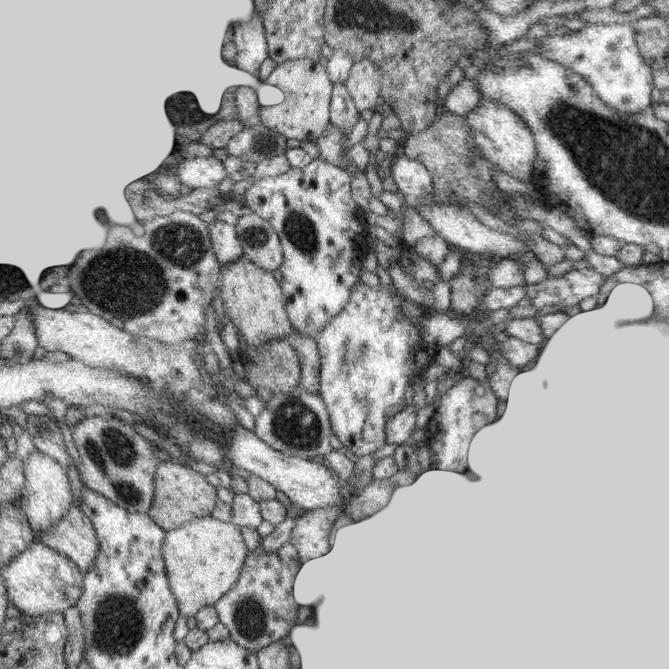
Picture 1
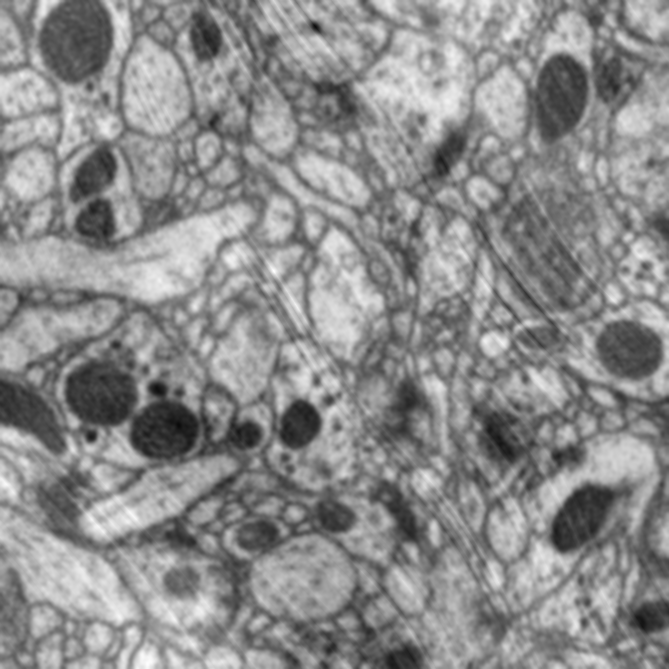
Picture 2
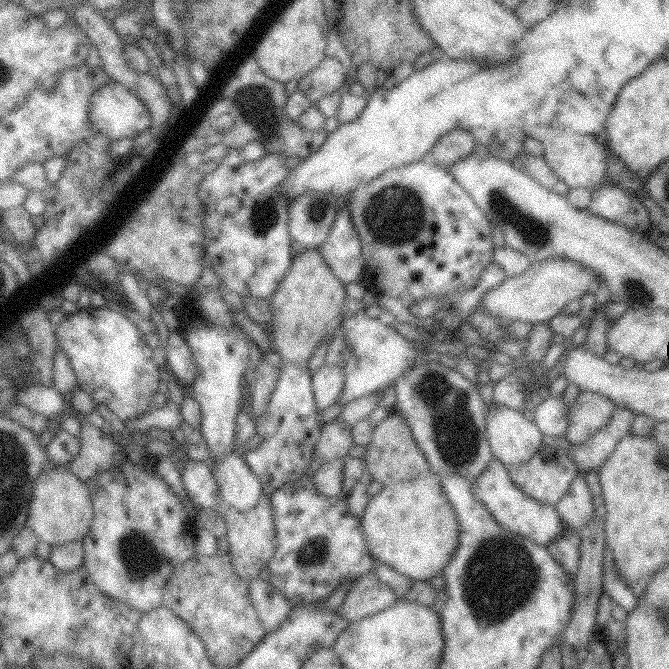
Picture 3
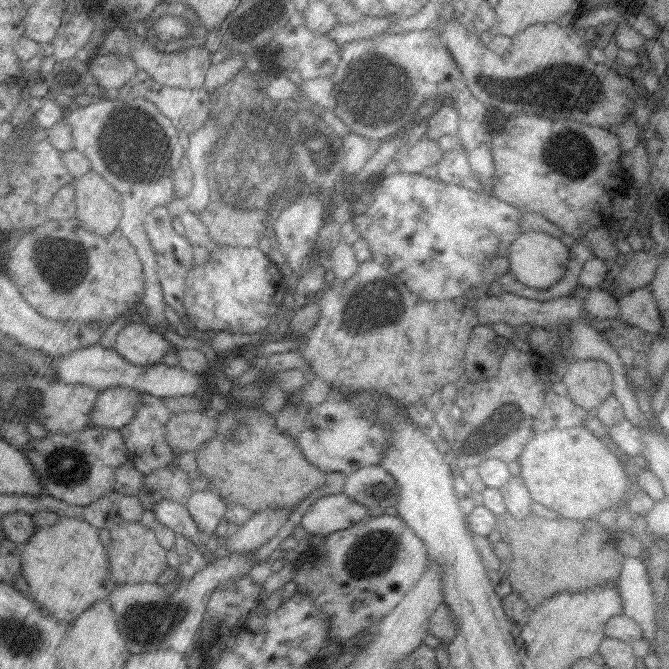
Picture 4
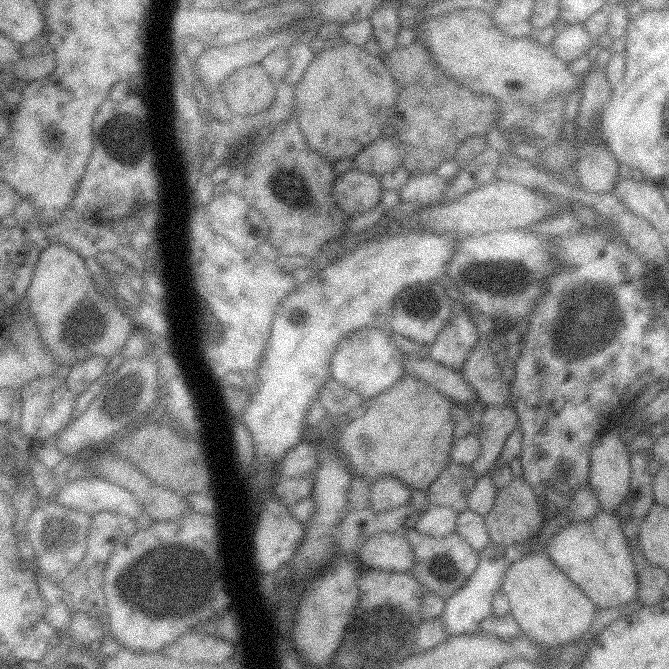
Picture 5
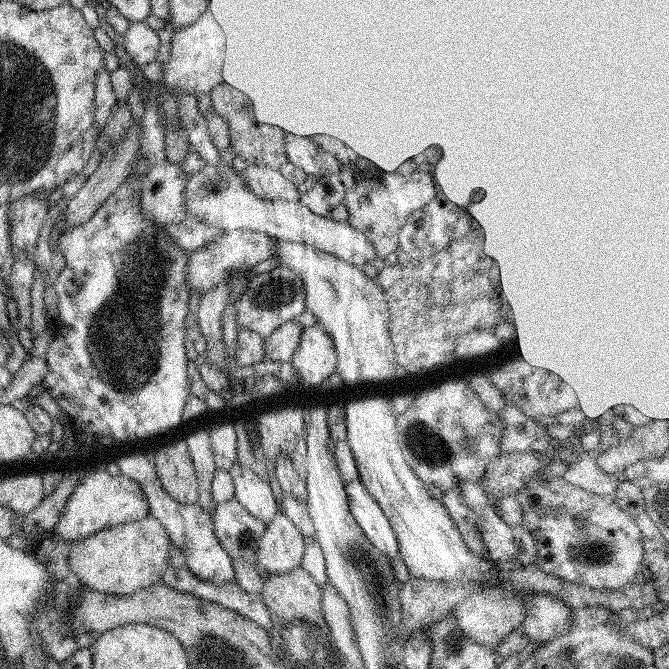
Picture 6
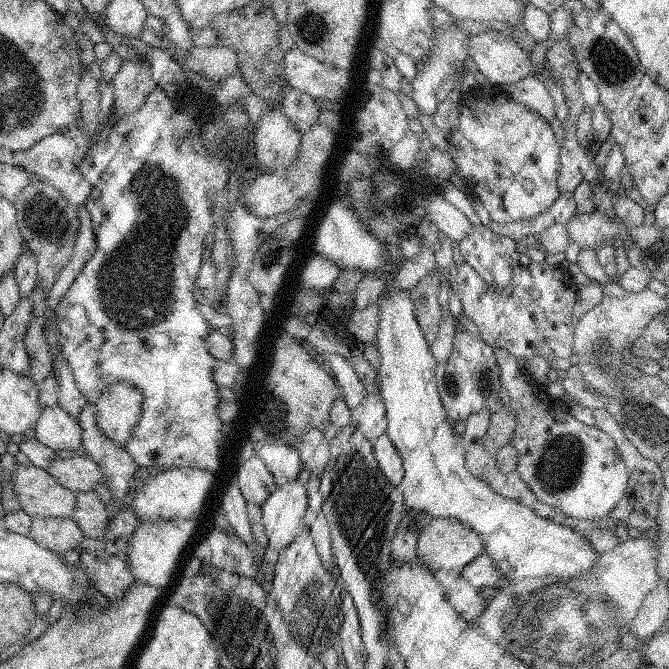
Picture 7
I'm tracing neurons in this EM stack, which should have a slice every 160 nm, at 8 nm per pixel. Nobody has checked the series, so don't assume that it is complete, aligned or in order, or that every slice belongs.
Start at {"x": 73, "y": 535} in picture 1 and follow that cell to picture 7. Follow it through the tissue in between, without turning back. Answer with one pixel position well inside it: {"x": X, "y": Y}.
{"x": 42, "y": 496}

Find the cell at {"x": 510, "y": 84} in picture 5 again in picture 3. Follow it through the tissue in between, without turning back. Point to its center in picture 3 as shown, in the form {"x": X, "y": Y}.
{"x": 466, "y": 26}

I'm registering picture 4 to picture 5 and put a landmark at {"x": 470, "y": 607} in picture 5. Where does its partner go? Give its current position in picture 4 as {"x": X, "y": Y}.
{"x": 34, "y": 494}

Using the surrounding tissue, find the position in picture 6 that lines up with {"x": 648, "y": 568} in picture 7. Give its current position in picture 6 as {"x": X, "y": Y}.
{"x": 643, "y": 642}

